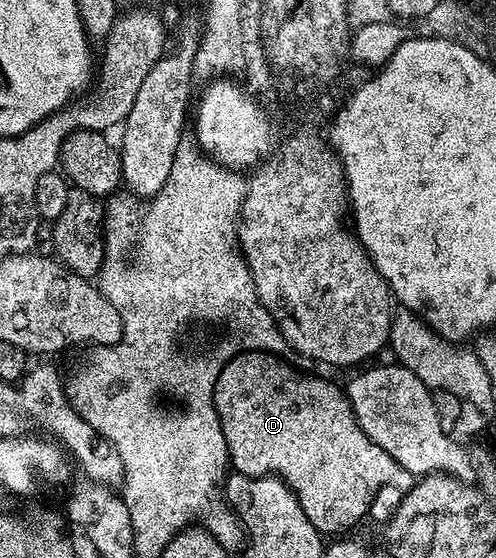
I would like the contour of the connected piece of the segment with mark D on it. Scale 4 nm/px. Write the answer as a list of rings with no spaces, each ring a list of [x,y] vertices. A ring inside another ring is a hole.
[[[243,350],[237,351],[222,366],[222,370],[218,374],[218,378],[214,382],[214,406],[216,413],[220,419],[222,426],[222,434],[226,438],[226,446],[228,447],[228,458],[231,467],[235,469],[241,476],[249,478],[259,478],[261,476],[275,476],[276,479],[284,481],[284,485],[295,494],[298,502],[302,506],[302,510],[306,514],[306,518],[310,518],[310,522],[314,522],[314,526],[321,534],[327,532],[340,532],[343,528],[352,528],[368,511],[372,508],[372,503],[376,500],[376,495],[383,490],[387,484],[396,484],[397,493],[403,494],[411,490],[414,478],[402,466],[398,466],[398,462],[394,462],[394,458],[390,458],[390,454],[386,454],[386,450],[382,450],[382,446],[378,446],[370,438],[366,438],[366,434],[362,430],[362,426],[358,426],[358,418],[352,409],[352,403],[348,401],[347,391],[343,387],[340,388],[336,384],[331,384],[328,380],[323,380],[320,376],[303,376],[296,368],[291,368],[279,355],[273,354],[267,350]]]

